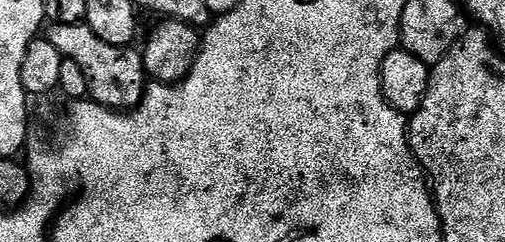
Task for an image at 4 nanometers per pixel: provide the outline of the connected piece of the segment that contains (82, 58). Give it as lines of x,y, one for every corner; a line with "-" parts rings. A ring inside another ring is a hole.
86,23
51,24
46,29
45,38
61,50
63,59
77,62
89,82
89,96
95,103
116,110
136,108
143,100
145,85
149,77
143,71
143,57
134,47
109,46
102,38
97,38
-
48,31
48,32
47,32
-
135,51
135,52
134,52

